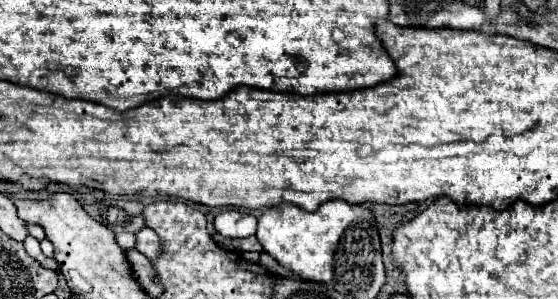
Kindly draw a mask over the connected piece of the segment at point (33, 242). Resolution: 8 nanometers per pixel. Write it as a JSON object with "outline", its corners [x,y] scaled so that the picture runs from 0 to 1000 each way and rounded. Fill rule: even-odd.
{"outline":[[[47,789],[43,829],[47,829],[47,843],[50,843],[57,863],[65,863],[68,876],[75,876],[75,870],[82,863],[82,856],[75,849],[75,836],[72,836],[72,809],[68,809],[61,789]]]}

